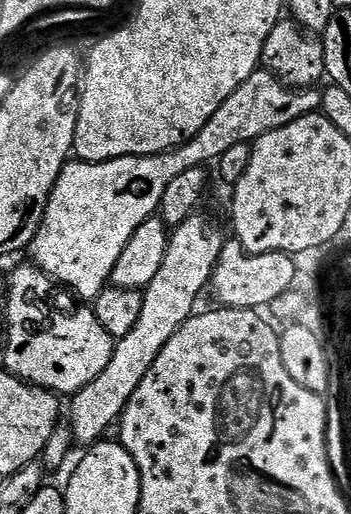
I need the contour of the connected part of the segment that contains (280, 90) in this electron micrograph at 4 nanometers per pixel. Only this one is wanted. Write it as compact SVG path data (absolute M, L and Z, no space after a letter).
M259 69L236 89L236 93L232 93L232 97L228 97L228 101L224 101L224 105L220 105L220 109L216 109L216 113L212 113L208 125L204 125L204 129L200 129L200 133L196 133L196 137L184 145L165 151L162 155L129 155L103 163L67 162L48 197L40 229L28 248L28 255L34 258L31 259L33 266L55 284L63 283L71 287L82 301L97 299L110 283L112 269L116 261L120 261L120 253L124 253L124 245L128 245L132 233L136 233L136 229L140 229L146 219L153 219L159 214L164 189L168 189L168 184L175 177L180 177L180 173L188 169L217 164L228 149L246 143L252 145L260 137L272 133L272 129L280 129L300 117L315 114L321 101L321 90L314 87L286 87L271 71Z

